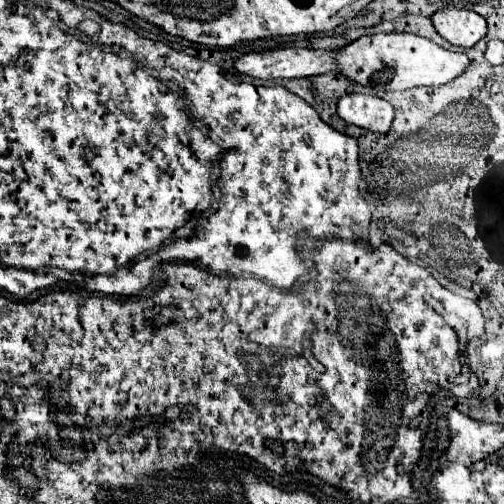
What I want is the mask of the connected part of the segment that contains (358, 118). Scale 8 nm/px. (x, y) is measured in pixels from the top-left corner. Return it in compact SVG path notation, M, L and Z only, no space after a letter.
M349 93L341 97L337 113L347 123L353 123L375 133L387 133L395 117L393 105L389 101L361 93Z

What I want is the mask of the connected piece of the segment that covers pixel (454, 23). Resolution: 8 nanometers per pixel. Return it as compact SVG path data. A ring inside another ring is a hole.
M441 9L431 17L431 21L437 33L457 47L469 49L487 35L487 21L473 11Z

